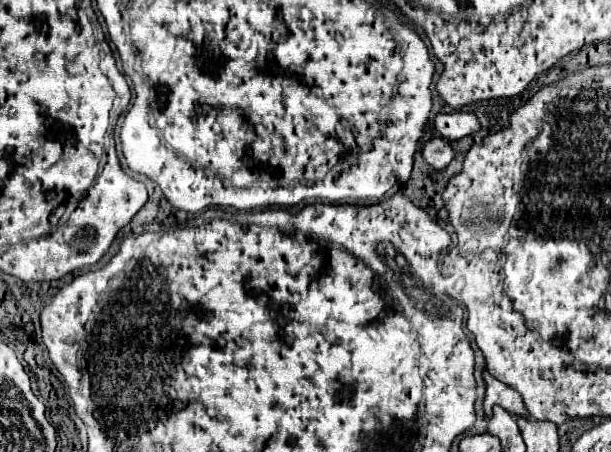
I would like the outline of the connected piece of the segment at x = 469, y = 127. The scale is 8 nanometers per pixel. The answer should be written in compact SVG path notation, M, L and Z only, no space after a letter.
M452 112L452 114L438 114L436 120L436 130L446 138L446 140L460 140L466 138L478 130L482 130L478 118L472 112Z

